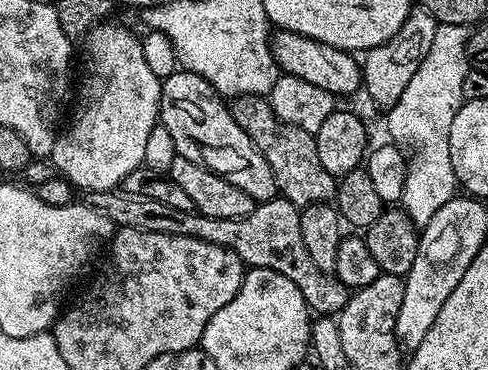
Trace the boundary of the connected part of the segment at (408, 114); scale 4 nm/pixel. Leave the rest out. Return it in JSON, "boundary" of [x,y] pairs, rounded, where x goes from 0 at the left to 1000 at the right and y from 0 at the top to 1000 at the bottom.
{"boundary":[[[898,65],[875,157],[859,168],[859,189],[850,189],[842,222],[834,222],[834,243],[826,243],[818,276],[793,297],[797,316],[789,324],[789,346],[797,354],[795,376],[838,408],[818,551],[857,611],[883,600],[885,584],[941,519],[932,459],[924,449],[920,376],[924,330],[953,278],[949,211],[957,211],[965,181],[957,138],[963,95],[959,65]]]}

